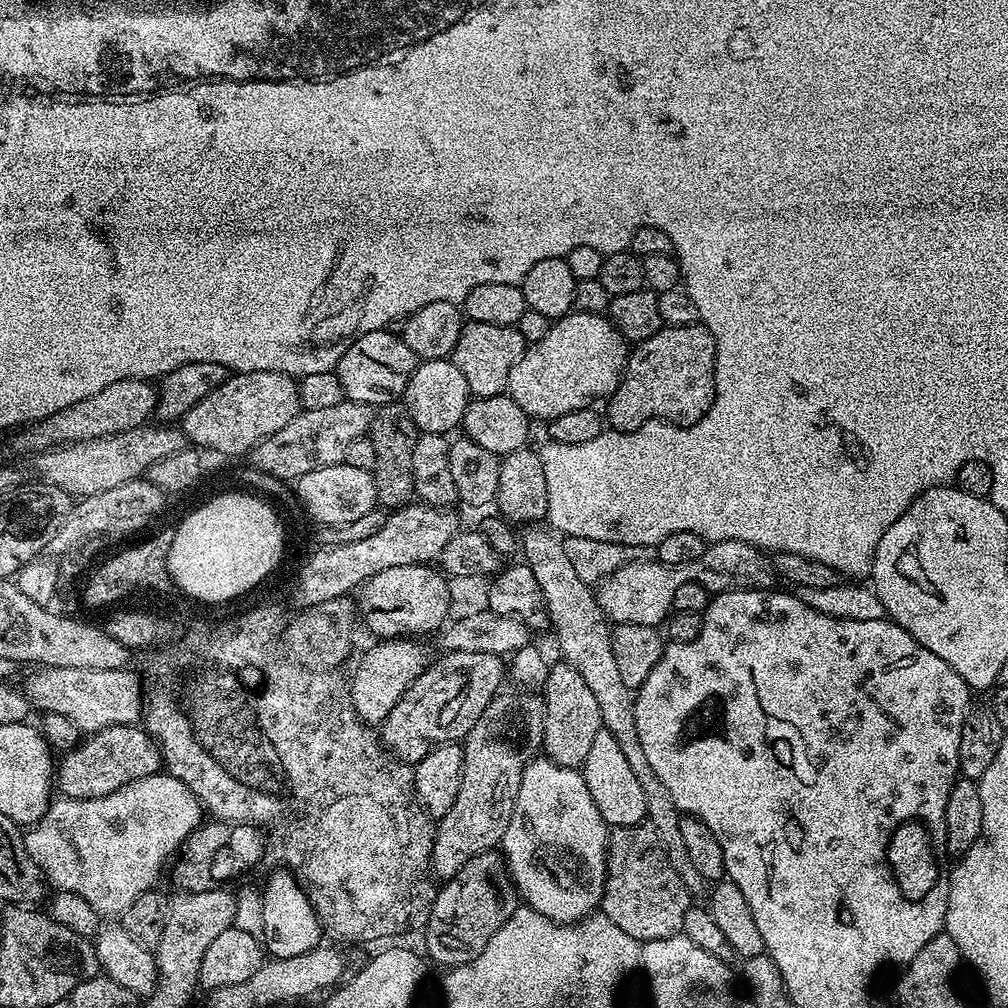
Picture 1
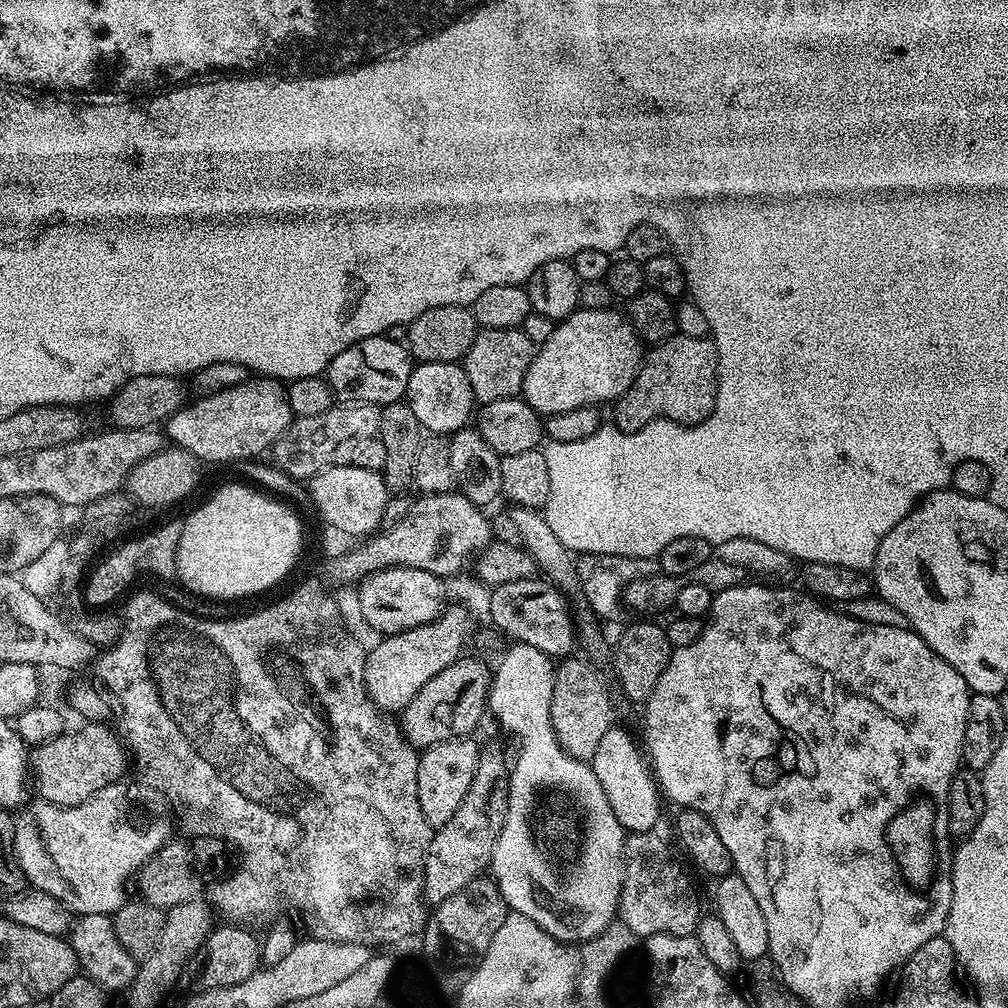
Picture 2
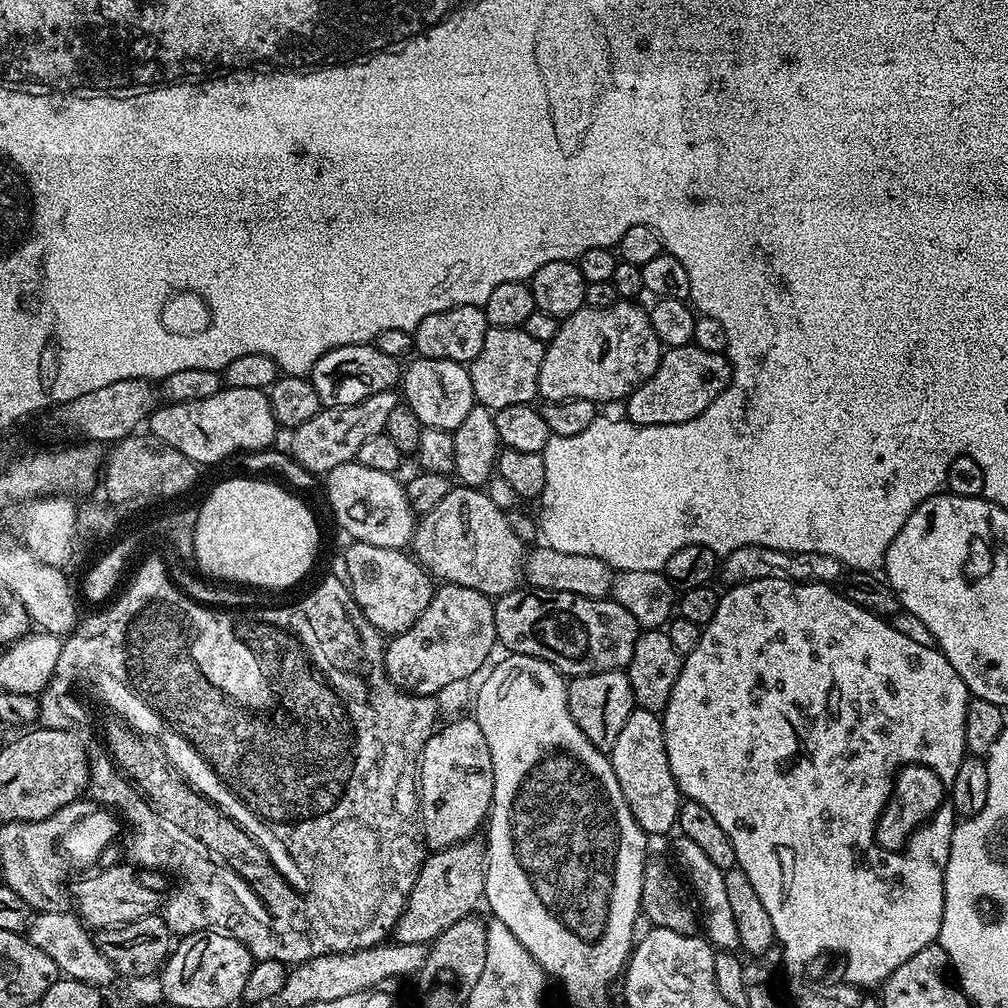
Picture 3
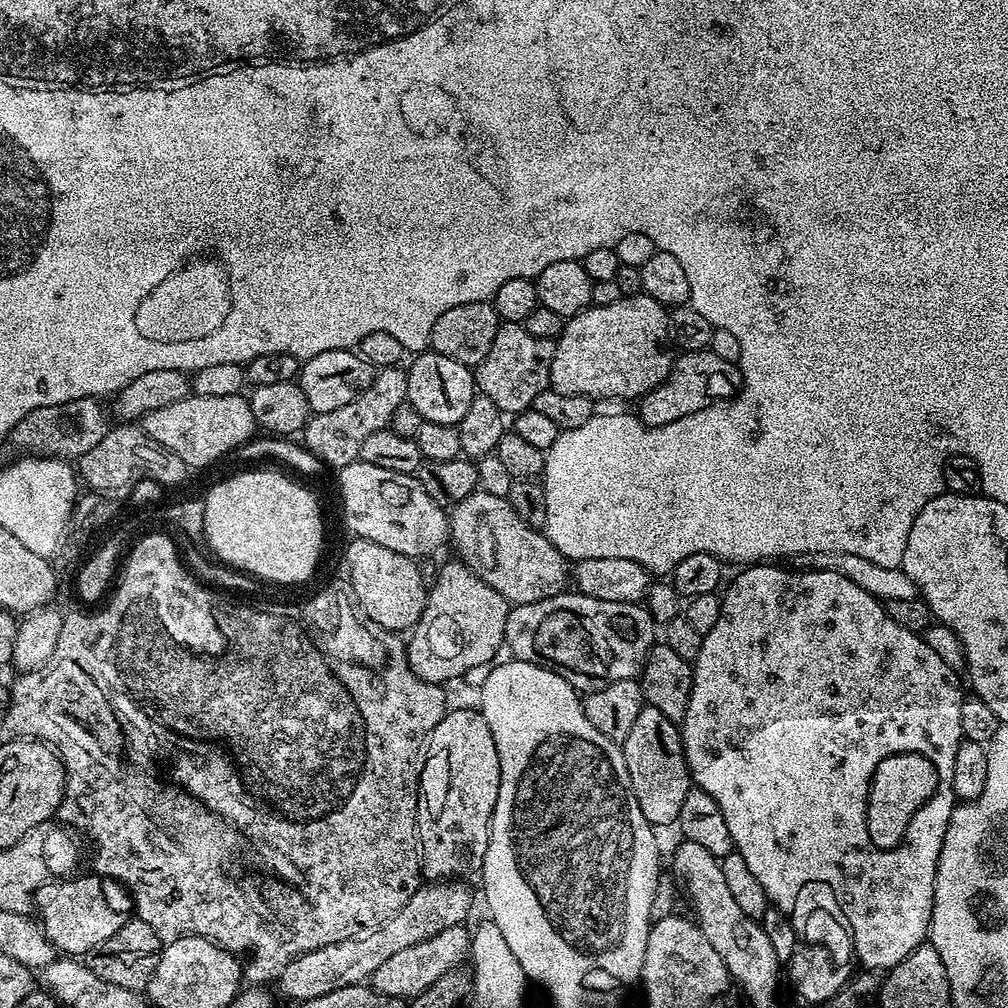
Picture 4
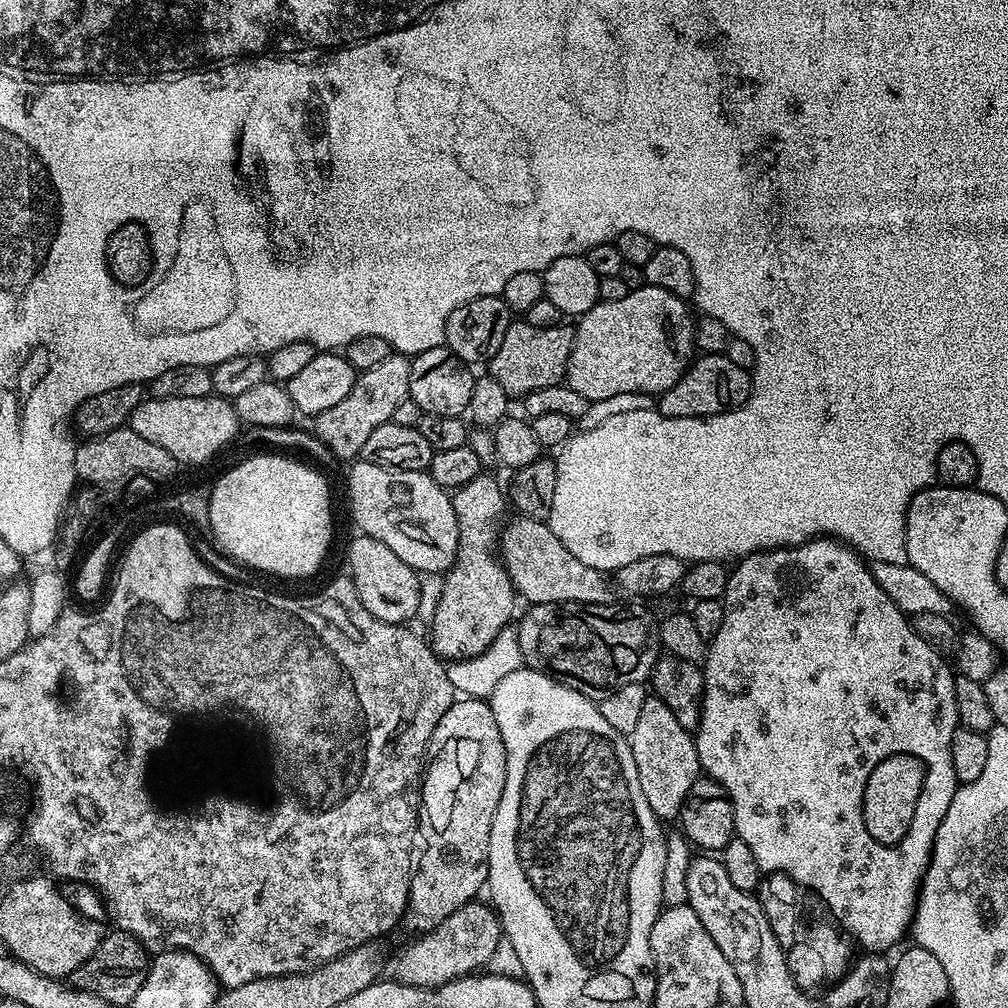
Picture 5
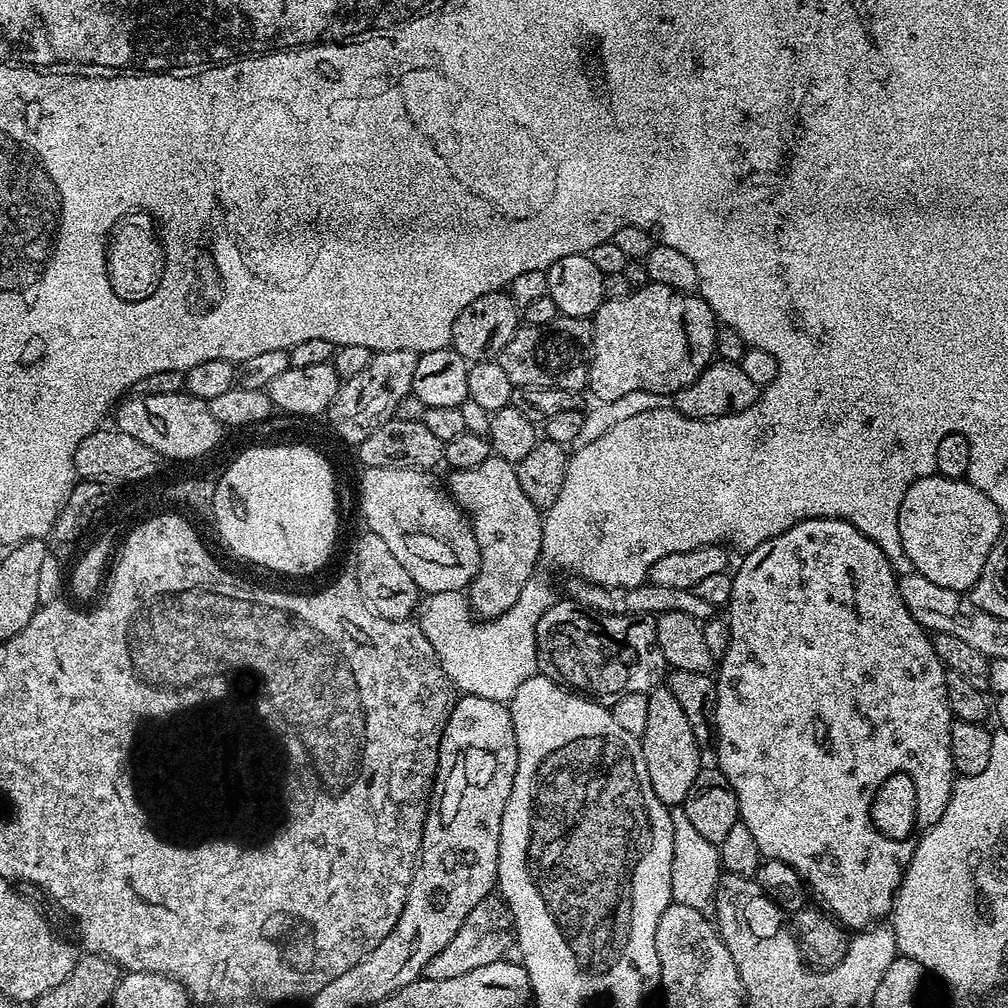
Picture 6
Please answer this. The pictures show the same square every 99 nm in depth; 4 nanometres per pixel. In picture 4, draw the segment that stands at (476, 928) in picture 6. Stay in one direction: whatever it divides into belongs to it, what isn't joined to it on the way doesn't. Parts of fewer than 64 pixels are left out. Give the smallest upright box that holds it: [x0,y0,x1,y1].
[370,924,470,1001]

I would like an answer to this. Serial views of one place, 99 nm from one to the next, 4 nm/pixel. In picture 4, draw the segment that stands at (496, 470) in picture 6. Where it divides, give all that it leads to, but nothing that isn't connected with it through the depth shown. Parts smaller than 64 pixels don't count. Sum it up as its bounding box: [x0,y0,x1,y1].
[406,563,509,686]

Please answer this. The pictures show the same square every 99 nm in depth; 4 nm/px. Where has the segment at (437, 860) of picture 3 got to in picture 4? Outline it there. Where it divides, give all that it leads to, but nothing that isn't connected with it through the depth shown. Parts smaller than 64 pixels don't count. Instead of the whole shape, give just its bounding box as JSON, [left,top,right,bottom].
[278,882,472,1002]

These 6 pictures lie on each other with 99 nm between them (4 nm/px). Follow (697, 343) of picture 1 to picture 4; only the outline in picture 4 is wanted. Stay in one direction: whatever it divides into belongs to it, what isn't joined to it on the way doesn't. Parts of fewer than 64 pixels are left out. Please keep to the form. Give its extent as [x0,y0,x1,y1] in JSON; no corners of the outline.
[638,350,742,428]

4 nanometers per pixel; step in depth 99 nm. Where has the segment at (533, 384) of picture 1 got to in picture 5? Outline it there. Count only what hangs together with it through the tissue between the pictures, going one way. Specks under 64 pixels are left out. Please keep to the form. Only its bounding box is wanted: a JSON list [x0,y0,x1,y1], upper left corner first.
[567,283,696,402]

